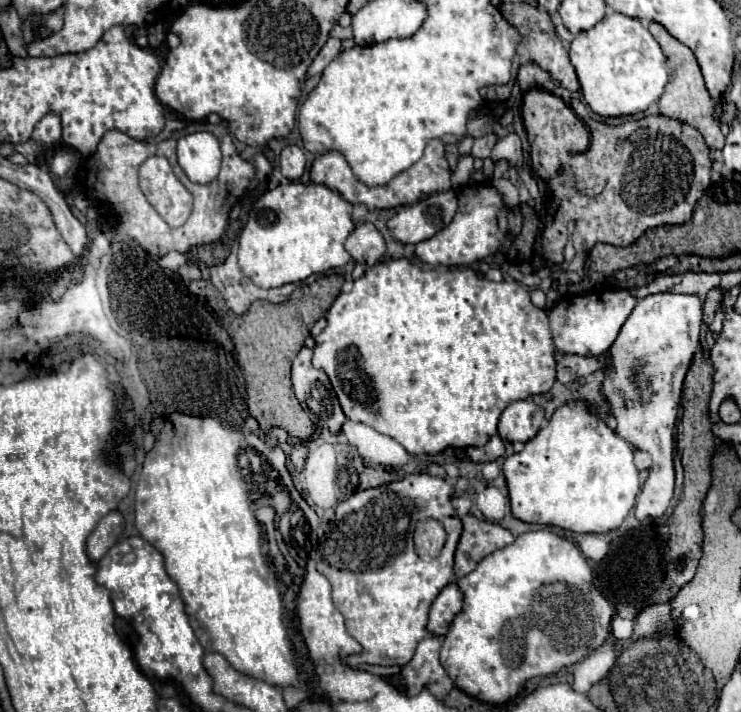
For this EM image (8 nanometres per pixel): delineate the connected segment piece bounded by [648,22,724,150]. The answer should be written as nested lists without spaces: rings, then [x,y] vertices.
[[[650,22],[650,32],[652,36],[658,40],[658,44],[662,46],[664,50],[664,56],[668,60],[668,72],[670,72],[670,80],[666,84],[666,90],[662,94],[662,98],[658,100],[658,106],[660,106],[660,112],[664,116],[670,116],[670,118],[676,118],[676,120],[682,120],[682,122],[688,122],[692,126],[696,126],[700,130],[700,134],[704,136],[706,144],[710,148],[716,148],[716,150],[722,150],[724,146],[724,136],[720,132],[720,126],[718,126],[718,120],[712,116],[714,114],[714,104],[710,100],[710,94],[704,86],[704,78],[702,78],[702,70],[694,58],[694,52],[684,46],[682,42],[678,42],[662,24],[658,22]]]

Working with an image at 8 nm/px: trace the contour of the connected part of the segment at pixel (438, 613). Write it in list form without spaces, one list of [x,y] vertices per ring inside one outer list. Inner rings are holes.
[[[450,582],[432,602],[428,630],[436,636],[444,636],[450,630],[450,622],[454,620],[454,616],[462,610],[462,598],[464,594],[456,586],[456,582]]]

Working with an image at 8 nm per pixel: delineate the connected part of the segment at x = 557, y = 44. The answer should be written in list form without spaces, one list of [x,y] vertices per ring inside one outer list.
[[[508,2],[508,4],[500,4],[498,10],[502,12],[502,16],[522,34],[522,42],[518,46],[518,58],[522,64],[526,62],[536,62],[538,66],[542,66],[544,70],[550,72],[552,78],[556,78],[566,90],[570,92],[578,92],[580,90],[580,82],[578,82],[578,76],[576,76],[576,70],[570,62],[570,56],[568,56],[568,50],[562,46],[560,38],[556,36],[556,30],[554,30],[554,24],[550,20],[550,16],[542,10],[538,10],[536,6],[532,4],[526,4],[526,2]]]

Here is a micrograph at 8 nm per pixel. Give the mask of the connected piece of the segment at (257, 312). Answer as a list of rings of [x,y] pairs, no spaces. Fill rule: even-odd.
[[[340,274],[320,276],[320,278],[316,278],[314,284],[298,286],[292,292],[290,300],[286,300],[282,304],[254,302],[250,306],[250,310],[242,318],[236,318],[236,320],[234,320],[234,314],[222,302],[220,294],[216,290],[210,290],[208,284],[202,286],[202,282],[204,280],[200,280],[200,286],[196,284],[194,294],[196,296],[202,294],[206,298],[208,306],[222,320],[222,326],[228,332],[228,336],[234,334],[232,342],[236,346],[238,358],[242,358],[240,366],[242,366],[244,380],[246,380],[246,392],[248,392],[246,402],[248,402],[250,416],[256,418],[258,424],[264,428],[280,426],[290,436],[296,436],[306,442],[312,436],[312,420],[308,418],[308,414],[302,410],[300,402],[294,396],[292,382],[290,382],[290,366],[292,366],[292,360],[298,354],[298,350],[304,346],[304,340],[310,334],[312,324],[326,314],[326,310],[332,306],[332,302],[340,294],[344,278]],[[234,322],[238,326],[234,326]]]

